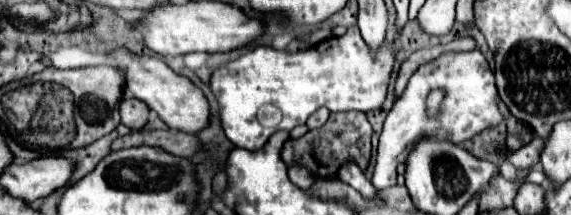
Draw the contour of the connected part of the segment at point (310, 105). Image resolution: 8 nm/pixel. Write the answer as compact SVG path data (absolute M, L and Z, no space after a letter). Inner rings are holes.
M349 26L343 36L331 36L295 54L259 46L239 60L225 64L225 68L217 70L211 78L211 90L221 108L221 126L235 146L259 150L273 132L293 130L305 124L321 106L327 106L331 112L377 110L385 102L395 58L397 52L387 46L387 42L383 42L379 50L371 50L357 26ZM265 104L273 104L283 112L283 120L273 128L261 126L257 120L257 112Z

